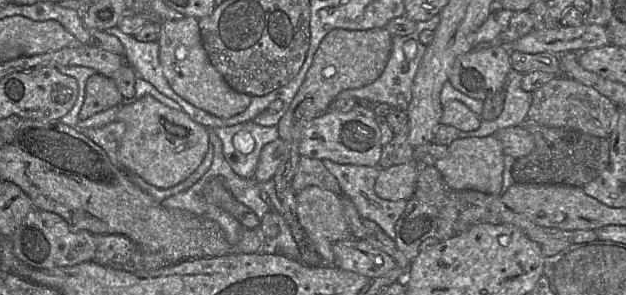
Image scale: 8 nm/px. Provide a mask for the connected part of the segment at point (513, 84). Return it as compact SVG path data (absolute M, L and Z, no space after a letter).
M512 72L505 84L504 107L499 117L493 121L482 120L477 130L470 132L460 131L459 138L481 138L495 136L495 134L507 127L523 125L532 104L533 95L521 87L524 74Z

